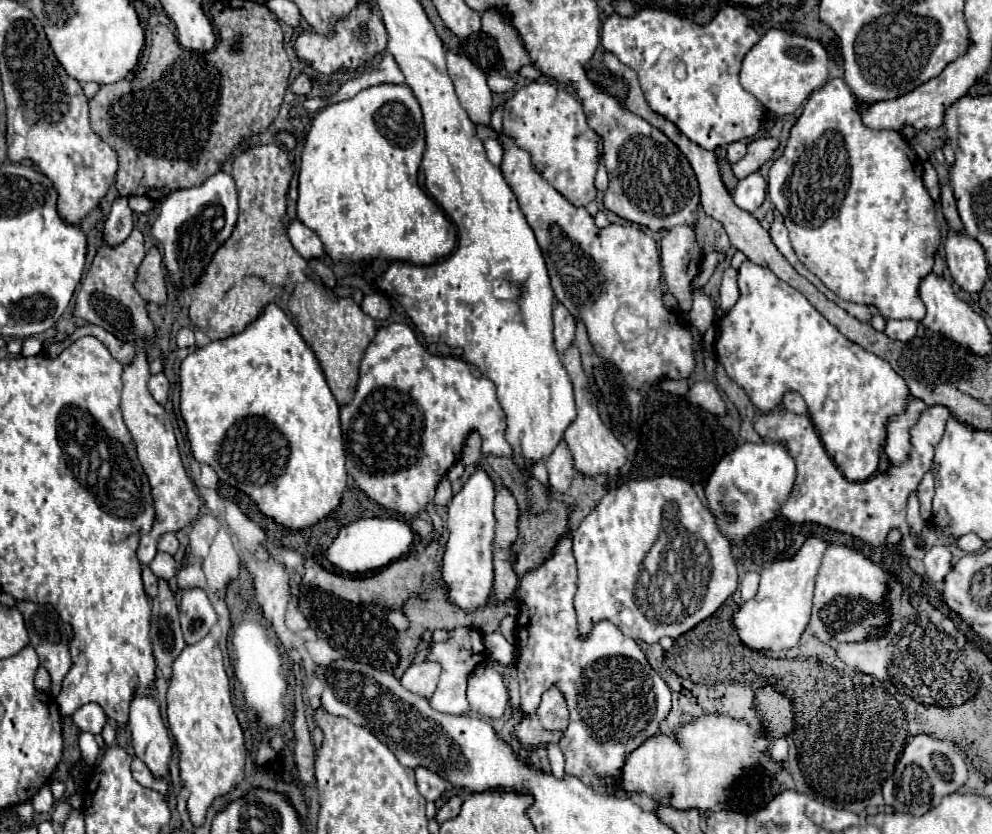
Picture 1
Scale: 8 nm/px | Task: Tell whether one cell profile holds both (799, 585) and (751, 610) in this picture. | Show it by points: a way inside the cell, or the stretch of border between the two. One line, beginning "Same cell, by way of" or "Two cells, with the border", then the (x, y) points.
Same cell, by way of (768, 616)

